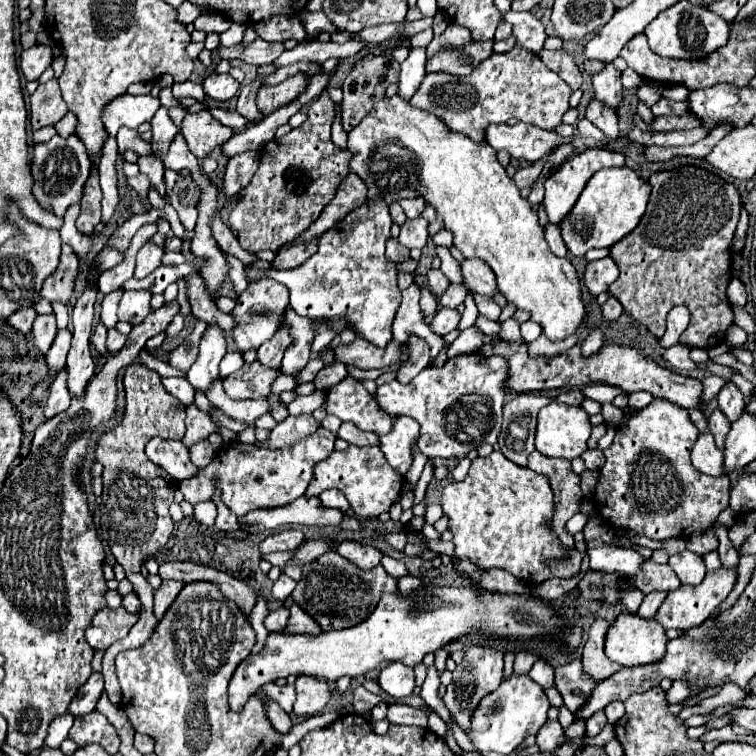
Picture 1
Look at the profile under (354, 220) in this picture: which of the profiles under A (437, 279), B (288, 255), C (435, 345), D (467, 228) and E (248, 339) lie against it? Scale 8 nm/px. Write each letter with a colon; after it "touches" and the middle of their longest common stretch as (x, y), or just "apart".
A: apart
B: touches (299, 264)
C: touches (395, 314)
D: touches (378, 200)
E: touches (282, 284)

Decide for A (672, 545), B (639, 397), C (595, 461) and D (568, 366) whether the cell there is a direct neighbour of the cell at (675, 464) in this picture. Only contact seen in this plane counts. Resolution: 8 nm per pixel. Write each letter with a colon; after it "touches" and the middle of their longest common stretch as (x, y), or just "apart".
A: touches (674, 537)
B: touches (646, 405)
C: touches (605, 461)
D: touches (672, 402)

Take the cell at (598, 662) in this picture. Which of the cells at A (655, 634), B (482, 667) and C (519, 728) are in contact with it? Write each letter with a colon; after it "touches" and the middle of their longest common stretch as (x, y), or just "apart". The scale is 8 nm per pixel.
A: touches (604, 649)
B: apart
C: apart

